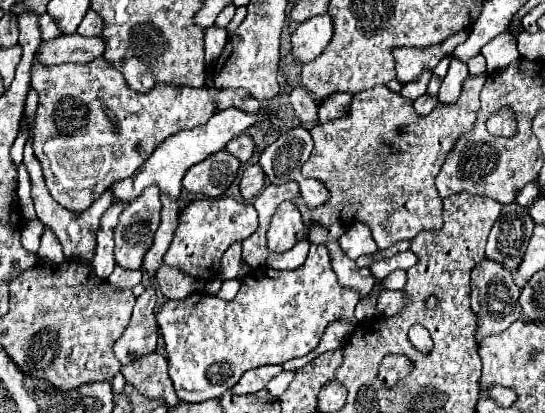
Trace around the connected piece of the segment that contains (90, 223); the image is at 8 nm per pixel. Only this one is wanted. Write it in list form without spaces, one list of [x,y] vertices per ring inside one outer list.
[[[30,88],[28,98],[24,102],[24,114],[22,114],[22,118],[26,120],[26,126],[28,126],[28,142],[24,146],[24,166],[28,170],[30,184],[32,184],[32,200],[34,200],[34,206],[36,206],[36,216],[38,216],[38,220],[42,224],[48,224],[52,228],[52,232],[62,242],[62,250],[64,250],[64,254],[68,258],[76,258],[76,260],[90,262],[92,256],[94,256],[94,250],[96,250],[96,232],[100,228],[100,218],[106,212],[106,208],[112,204],[112,194],[110,192],[104,192],[88,210],[84,210],[84,214],[76,214],[76,212],[70,212],[70,210],[62,208],[48,194],[48,188],[46,188],[46,182],[44,182],[44,176],[42,176],[42,166],[36,160],[34,150],[32,150],[32,122],[34,122],[34,116],[36,116],[36,106],[38,106],[38,94],[36,94],[36,90]]]

